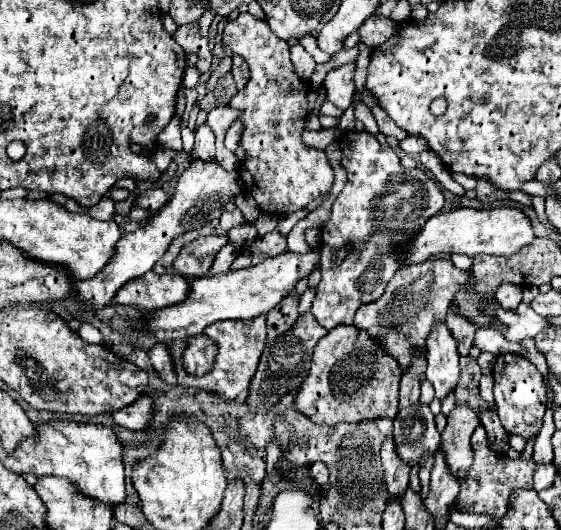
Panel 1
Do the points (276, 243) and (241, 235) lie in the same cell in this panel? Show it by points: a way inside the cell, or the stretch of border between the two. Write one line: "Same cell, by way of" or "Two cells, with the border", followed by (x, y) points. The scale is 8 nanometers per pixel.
Two cells, with the border (240, 250), (248, 248), (248, 246), (252, 246), (252, 244), (254, 244), (254, 240), (256, 240), (256, 238), (259, 237)

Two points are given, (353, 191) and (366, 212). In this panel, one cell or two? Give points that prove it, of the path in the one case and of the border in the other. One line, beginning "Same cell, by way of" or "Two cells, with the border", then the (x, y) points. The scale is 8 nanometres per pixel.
Same cell, by way of (361, 213)

